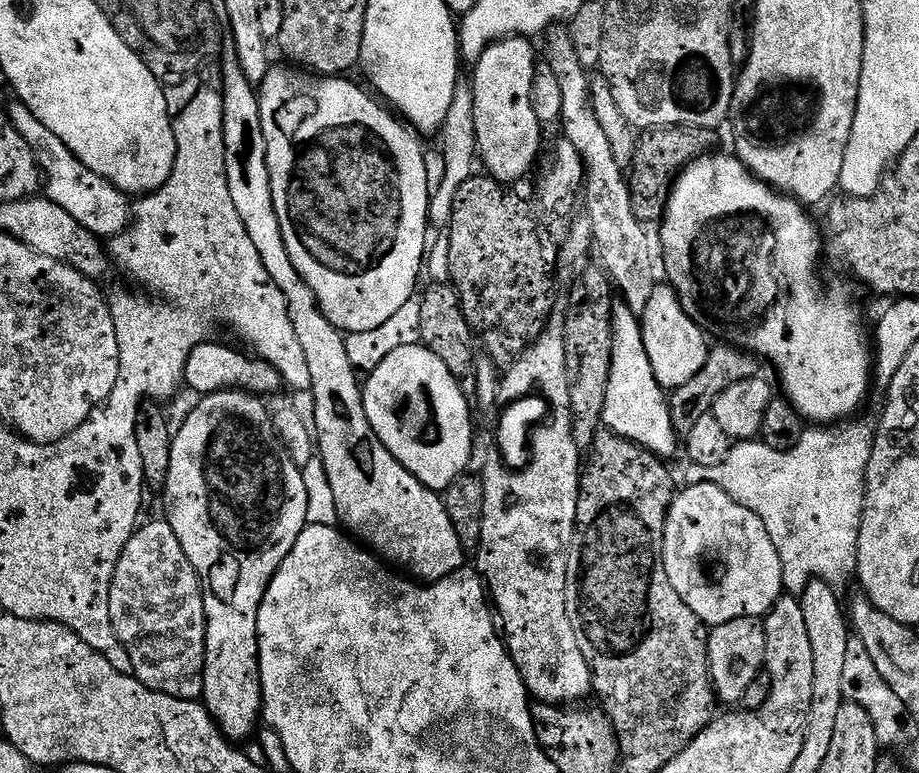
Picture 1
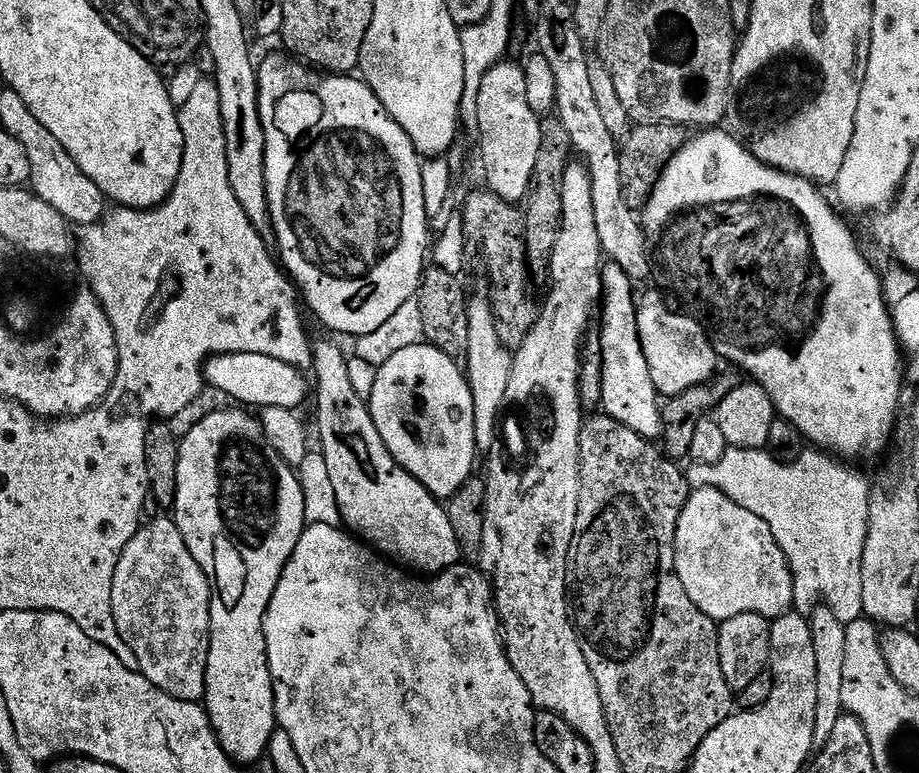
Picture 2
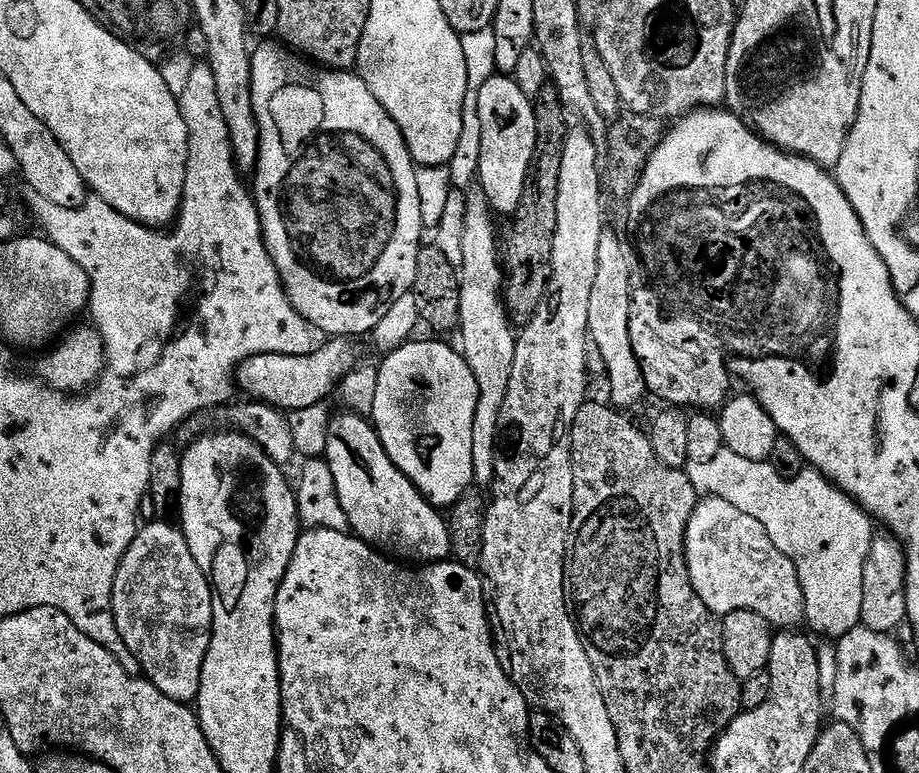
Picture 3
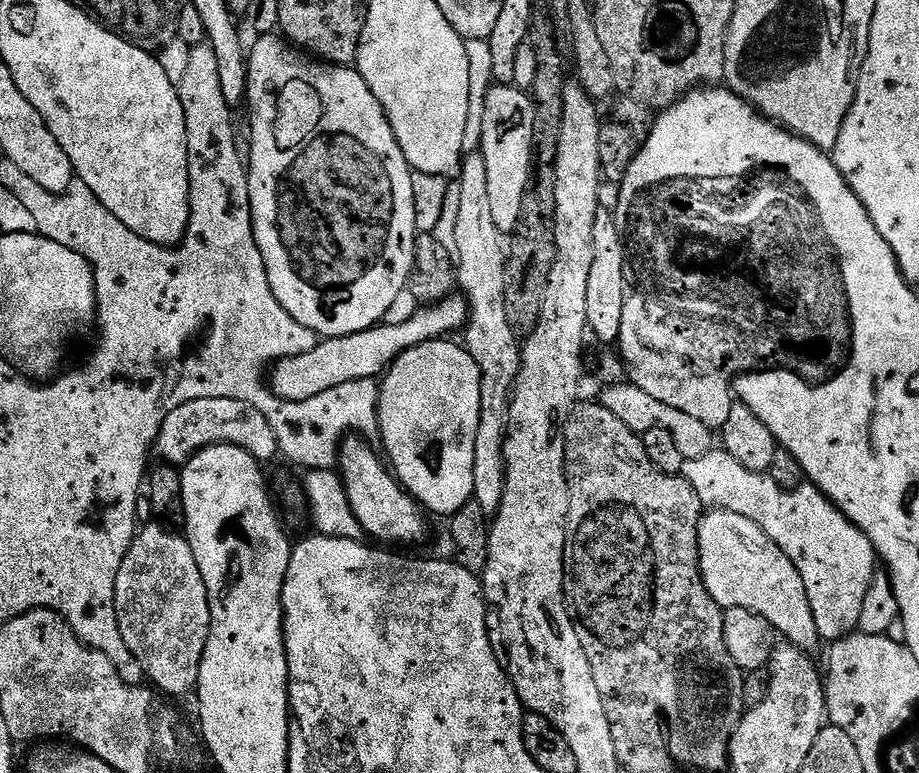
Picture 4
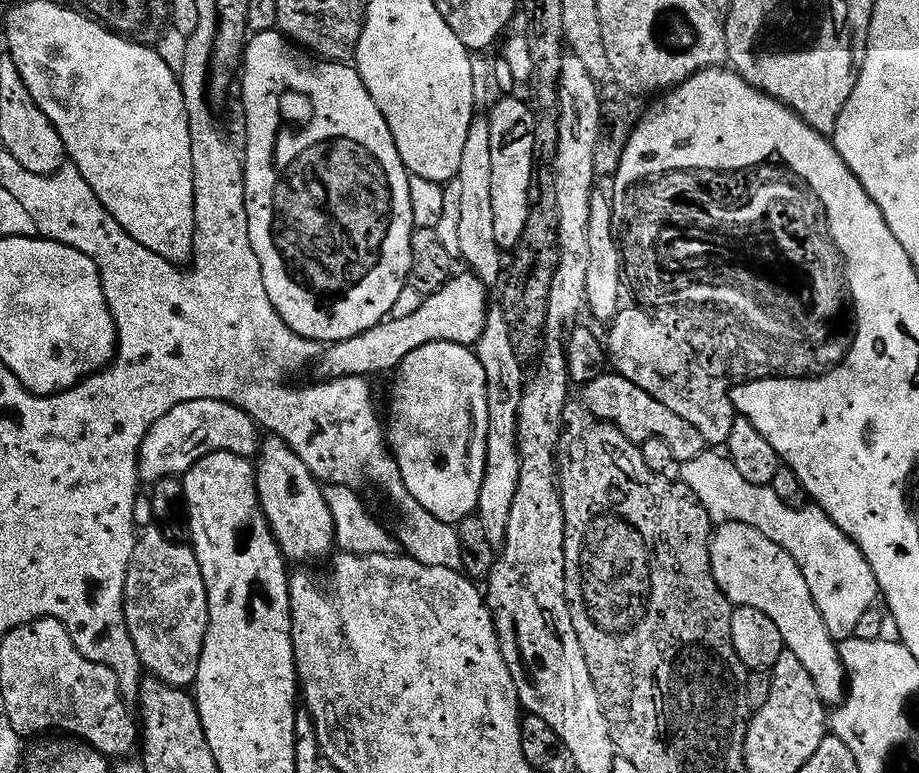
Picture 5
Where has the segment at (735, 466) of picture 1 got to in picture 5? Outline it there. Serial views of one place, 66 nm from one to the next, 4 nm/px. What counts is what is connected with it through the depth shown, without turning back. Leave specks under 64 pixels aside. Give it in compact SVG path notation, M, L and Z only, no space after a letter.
M706 450L698 458L683 461L682 483L690 490L694 490L694 494L702 502L702 506L708 511L708 515L712 517L713 521L754 526L754 530L766 534L766 538L770 538L770 542L782 546L782 550L786 550L786 554L790 554L794 558L794 562L798 562L798 566L802 570L802 578L806 578L806 586L810 586L810 594L814 594L814 602L818 606L833 640L843 642L853 639L862 614L866 614L866 610L877 607L880 596L880 587L874 578L874 570L864 557L862 550L846 533L838 530L838 526L834 526L832 519L821 508L786 506L786 502L782 502L782 498L778 498L778 494L774 494L774 490L770 486L763 488L756 486L754 482L746 482L746 478L742 478L742 474L738 474L738 470L727 455L720 453L719 456L716 452L719 451Z

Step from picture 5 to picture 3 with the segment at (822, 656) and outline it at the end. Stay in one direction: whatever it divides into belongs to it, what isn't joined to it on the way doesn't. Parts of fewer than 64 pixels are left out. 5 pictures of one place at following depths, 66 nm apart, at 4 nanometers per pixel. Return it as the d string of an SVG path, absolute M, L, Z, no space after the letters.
M717 496L701 499L690 514L684 535L684 557L696 596L717 617L739 608L762 614L780 630L792 630L804 620L804 595L794 562L770 542L762 522L722 502Z

